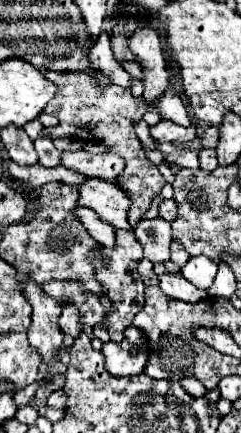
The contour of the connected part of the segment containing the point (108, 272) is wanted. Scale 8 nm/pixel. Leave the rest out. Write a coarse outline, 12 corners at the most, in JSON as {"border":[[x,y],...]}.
{"border":[[116,229],[106,269],[98,269],[112,313],[120,323],[106,323],[110,339],[144,305],[144,283],[136,271],[142,247],[132,231]]}

